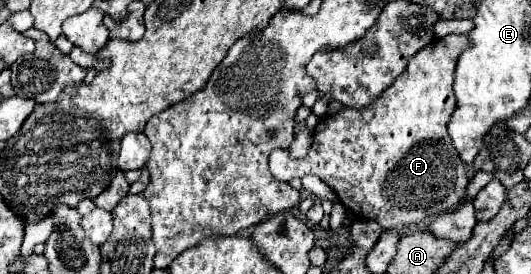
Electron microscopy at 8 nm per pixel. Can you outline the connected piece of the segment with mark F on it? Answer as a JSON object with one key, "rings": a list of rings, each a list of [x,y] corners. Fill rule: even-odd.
{"rings":[[[447,35],[433,41],[423,51],[411,55],[405,73],[401,73],[369,107],[343,107],[335,115],[321,117],[313,129],[313,145],[305,157],[295,159],[287,149],[275,149],[269,155],[269,169],[275,179],[291,181],[295,177],[317,175],[325,181],[355,219],[377,221],[383,229],[403,229],[423,225],[427,219],[455,207],[467,189],[465,163],[451,145],[447,123],[457,107],[453,93],[453,75],[459,53],[467,47],[467,37]]]}

